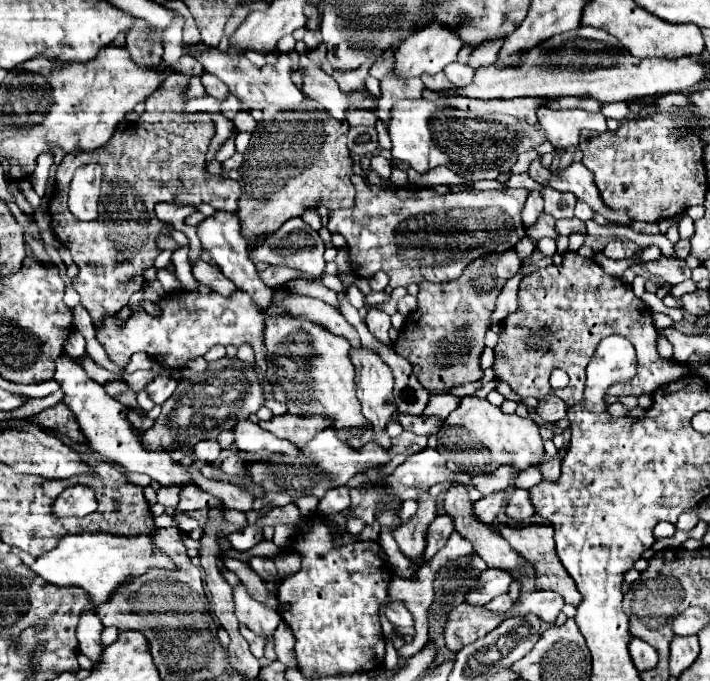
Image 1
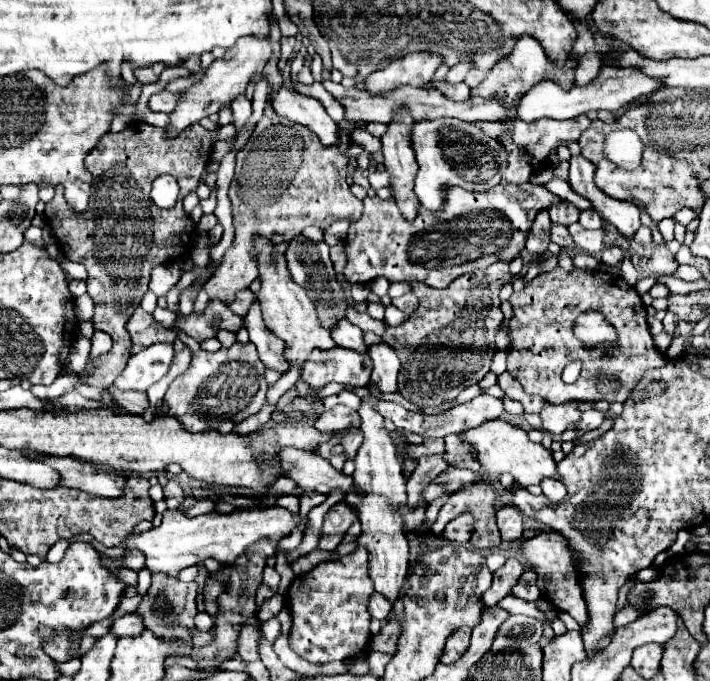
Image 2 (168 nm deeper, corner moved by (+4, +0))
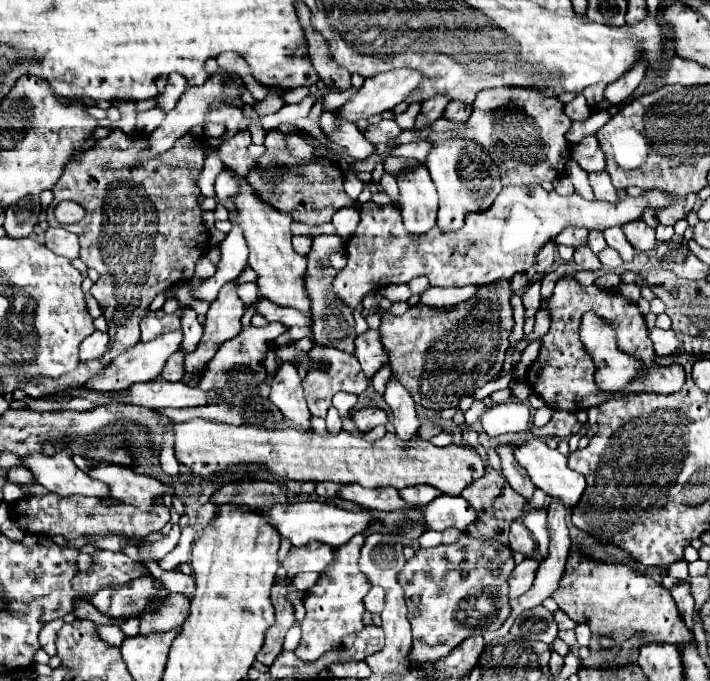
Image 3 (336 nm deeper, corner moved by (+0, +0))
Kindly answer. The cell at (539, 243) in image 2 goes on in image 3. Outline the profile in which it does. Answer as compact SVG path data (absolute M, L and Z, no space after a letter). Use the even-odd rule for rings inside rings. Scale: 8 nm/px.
M549 241L549 245L543 245L541 251L537 253L537 263L535 263L535 271L537 273L547 273L553 265L555 259L555 243Z

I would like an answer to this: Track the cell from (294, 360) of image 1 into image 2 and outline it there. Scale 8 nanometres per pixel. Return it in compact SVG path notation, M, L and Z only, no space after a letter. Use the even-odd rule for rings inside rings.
M265 237L253 239L255 251L257 251L257 263L259 263L259 279L261 279L261 289L259 289L259 301L261 301L261 311L263 311L263 321L265 325L285 341L285 357L289 363L303 365L305 357L313 349L333 349L335 341L331 335L319 325L317 321L317 311L313 301L309 301L309 295L301 285L297 285L287 269L287 259L285 253L273 255L273 243Z

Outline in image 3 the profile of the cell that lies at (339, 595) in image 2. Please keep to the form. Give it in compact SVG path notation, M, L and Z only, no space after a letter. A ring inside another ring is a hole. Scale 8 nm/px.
M363 535L351 537L343 547L335 549L335 565L329 573L321 573L319 581L305 593L305 609L307 615L301 623L303 637L299 647L295 649L297 657L303 661L317 661L327 651L333 651L341 645L343 637L349 633L359 633L363 625L363 597L369 593L371 583L367 577L359 571L359 551L363 547Z

